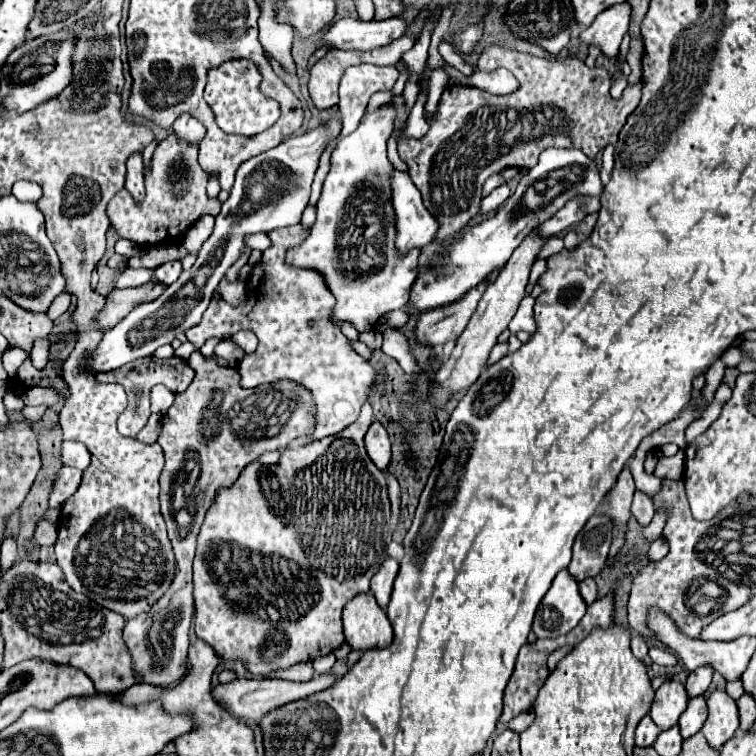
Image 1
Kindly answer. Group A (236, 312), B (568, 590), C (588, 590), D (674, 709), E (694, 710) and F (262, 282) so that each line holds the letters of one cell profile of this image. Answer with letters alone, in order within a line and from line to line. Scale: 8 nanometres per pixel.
A F
B
C
D
E

